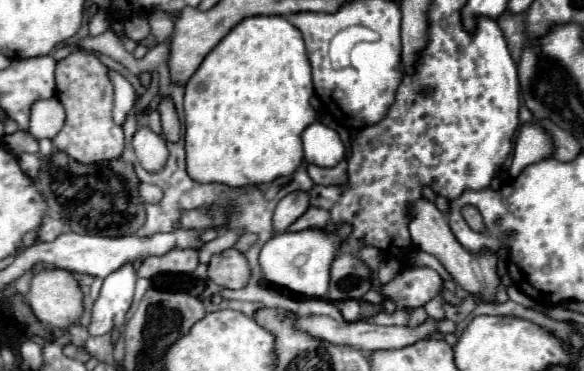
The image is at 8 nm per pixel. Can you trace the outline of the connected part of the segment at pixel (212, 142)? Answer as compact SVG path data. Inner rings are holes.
M284 16L244 18L204 58L186 84L184 144L188 176L202 184L220 182L234 188L290 176L304 162L300 132L318 118L327 125L333 121L331 116L310 106L312 94L312 74L302 34Z

